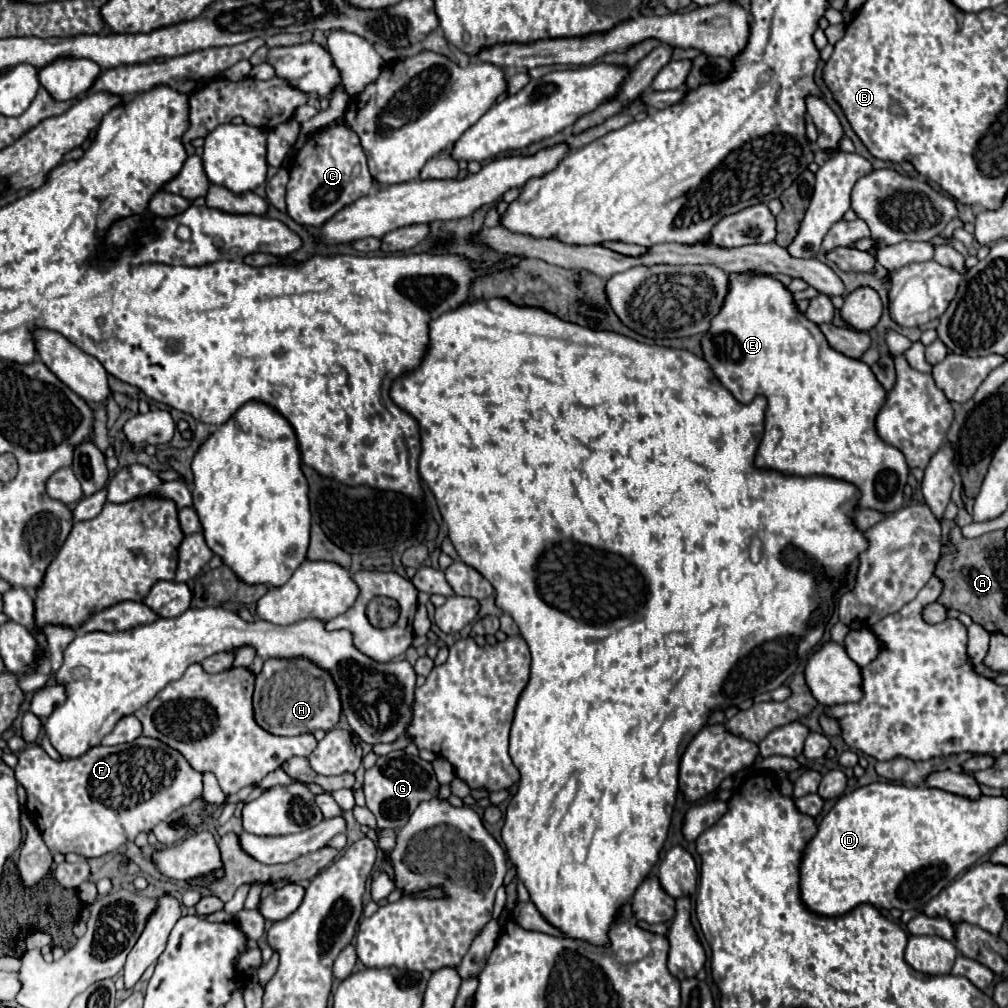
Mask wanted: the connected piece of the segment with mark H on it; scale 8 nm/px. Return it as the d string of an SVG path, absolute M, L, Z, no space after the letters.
M305 658L265 660L261 678L263 678L263 690L255 692L253 708L255 708L255 722L263 730L275 736L299 736L315 730L327 732L339 722L341 702L337 686L333 684L331 676L325 670L317 668L309 660Z

